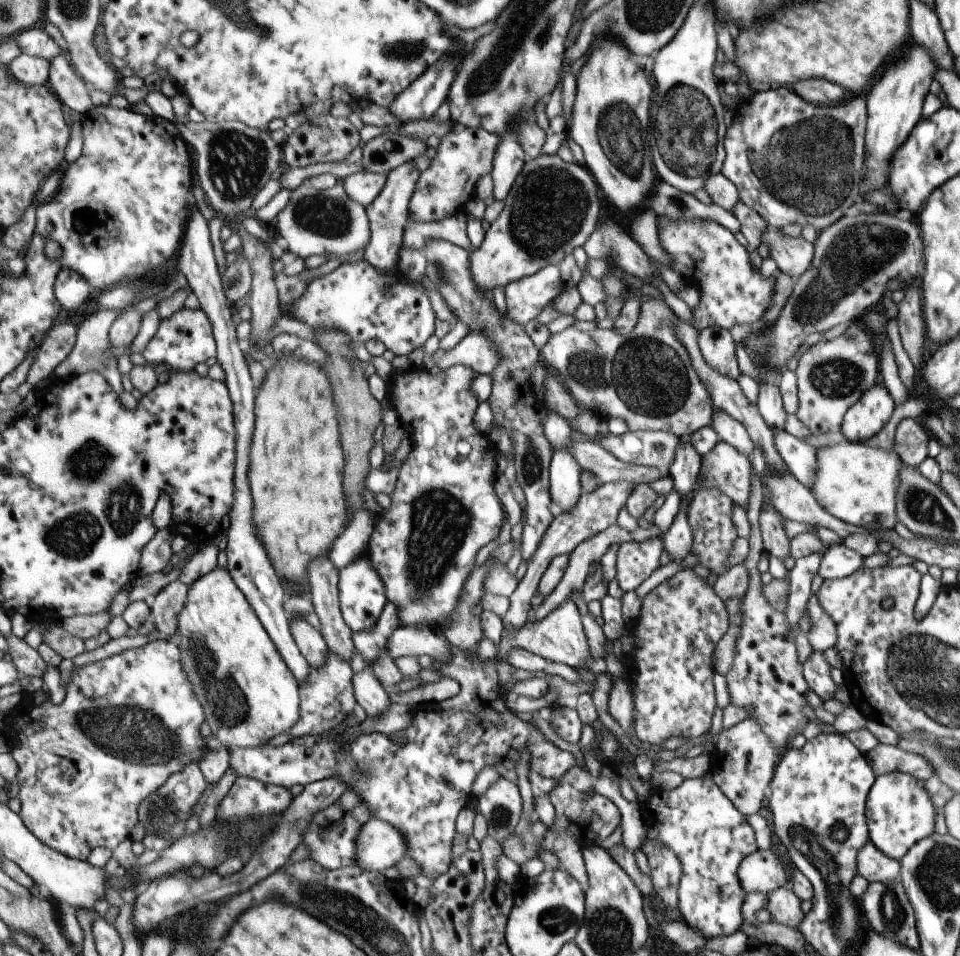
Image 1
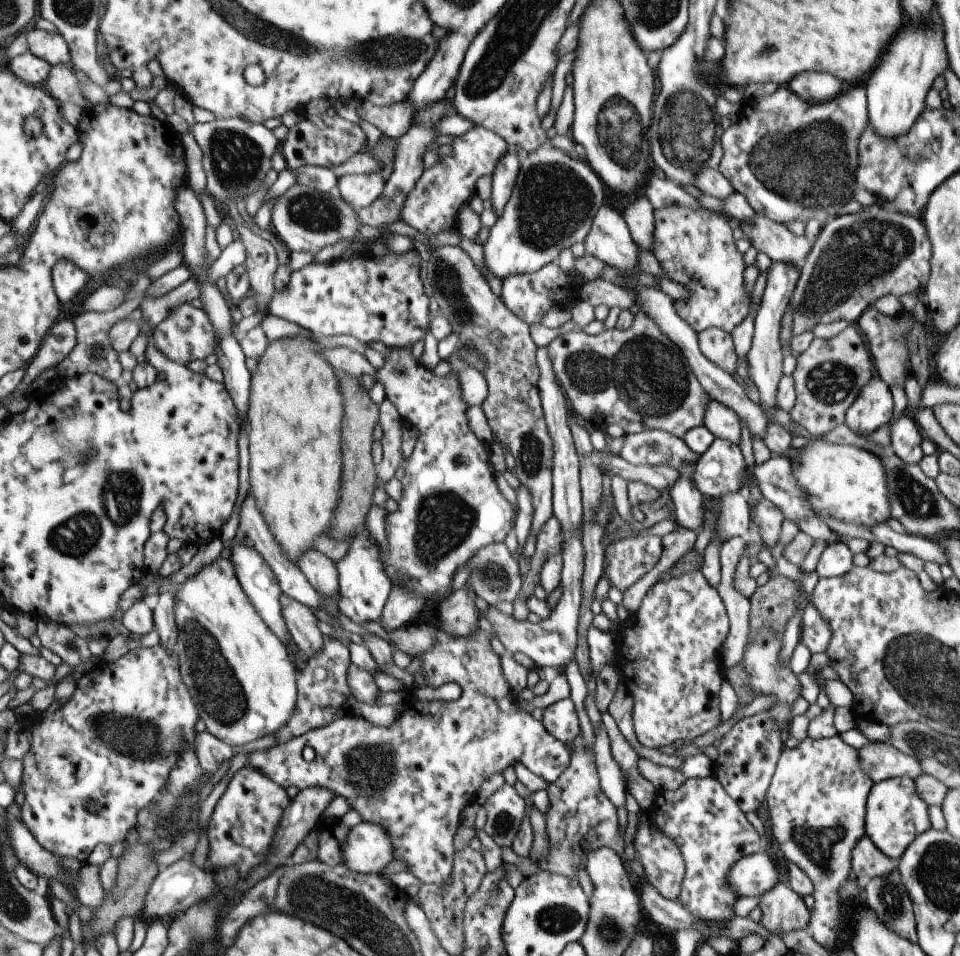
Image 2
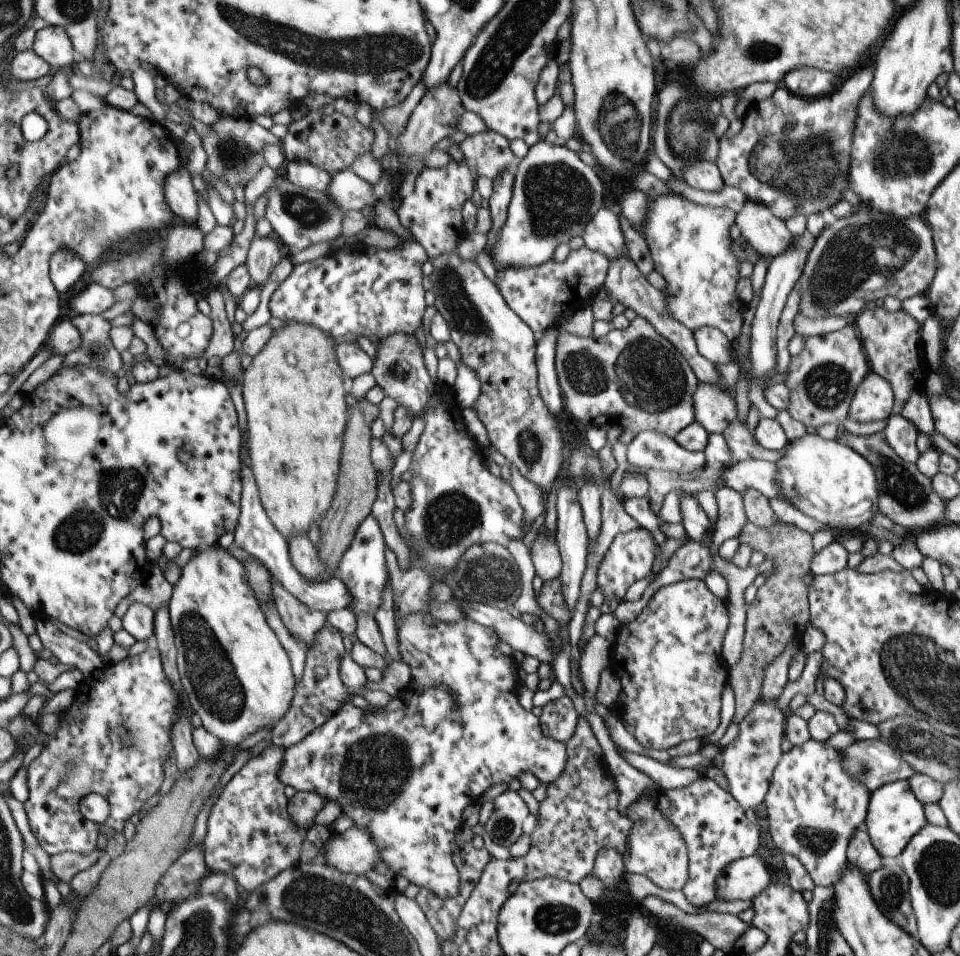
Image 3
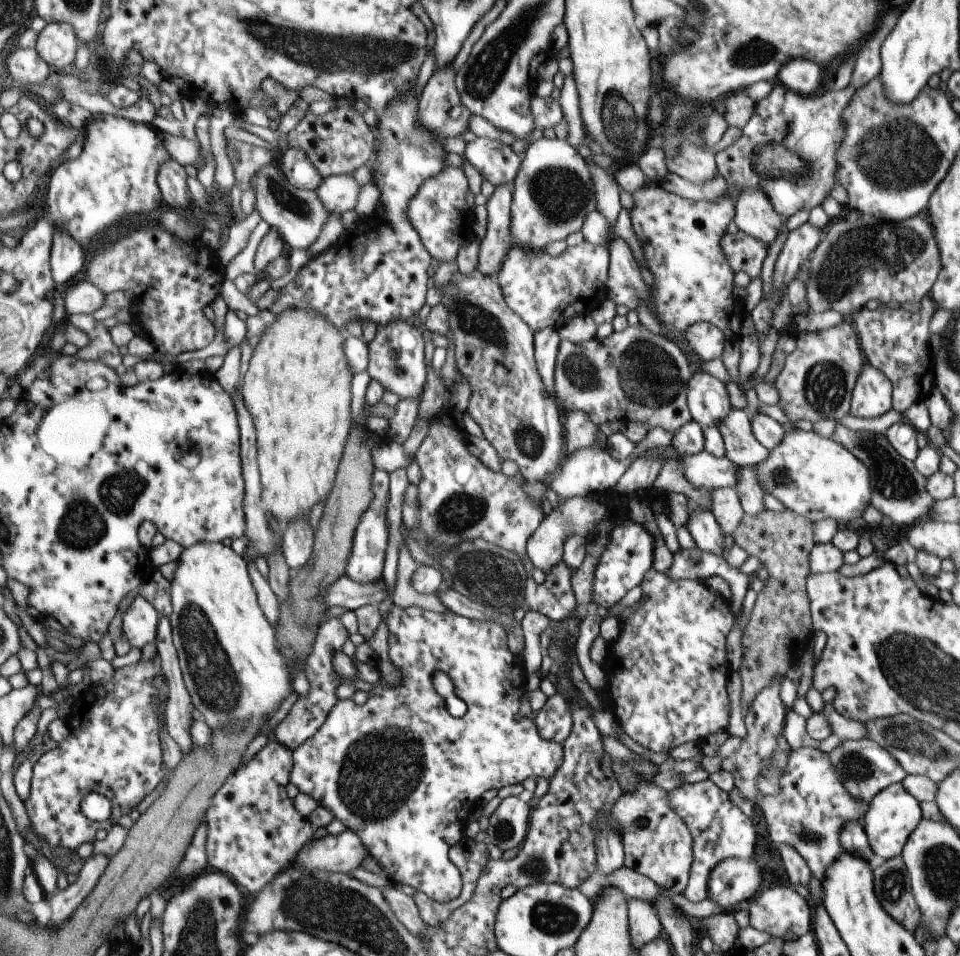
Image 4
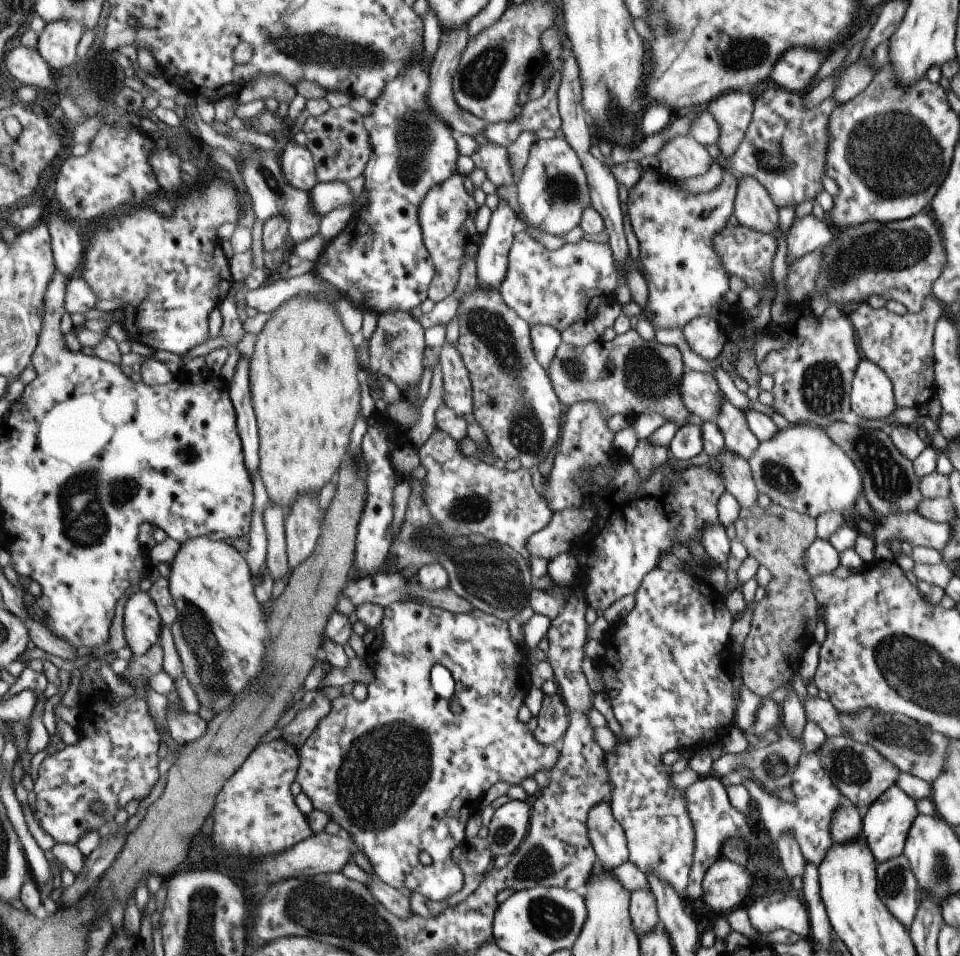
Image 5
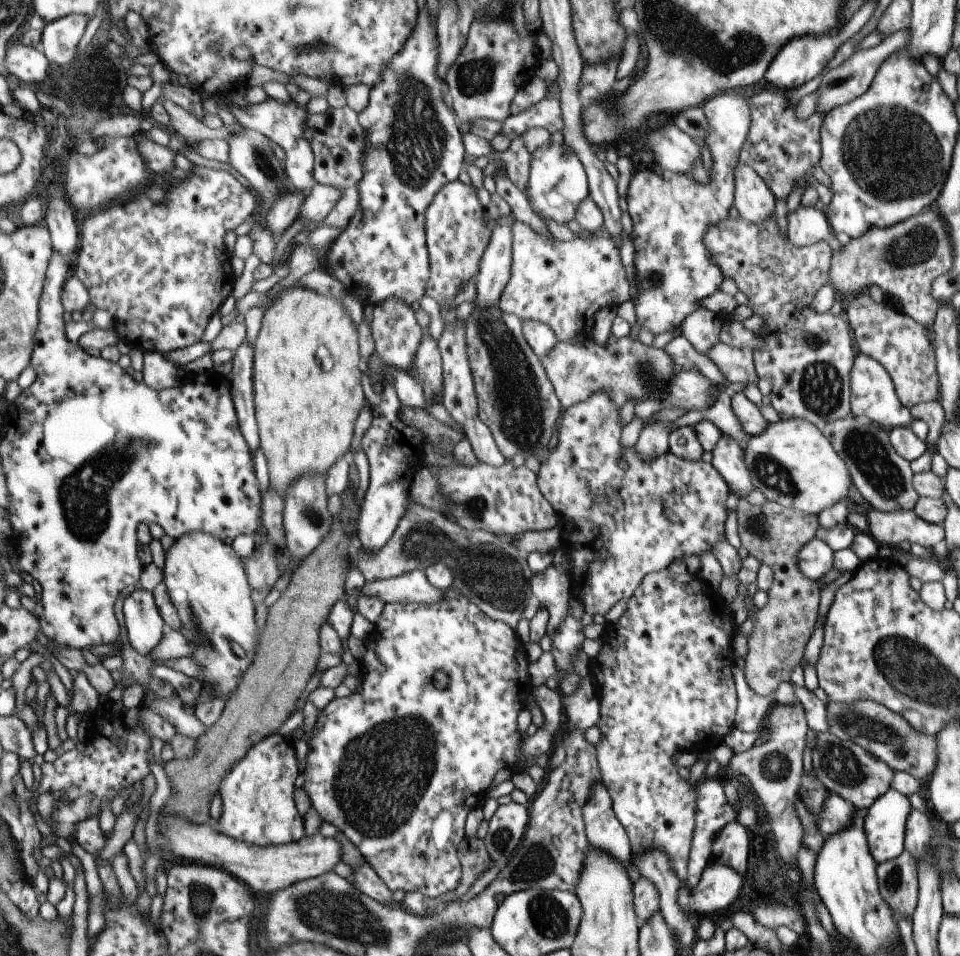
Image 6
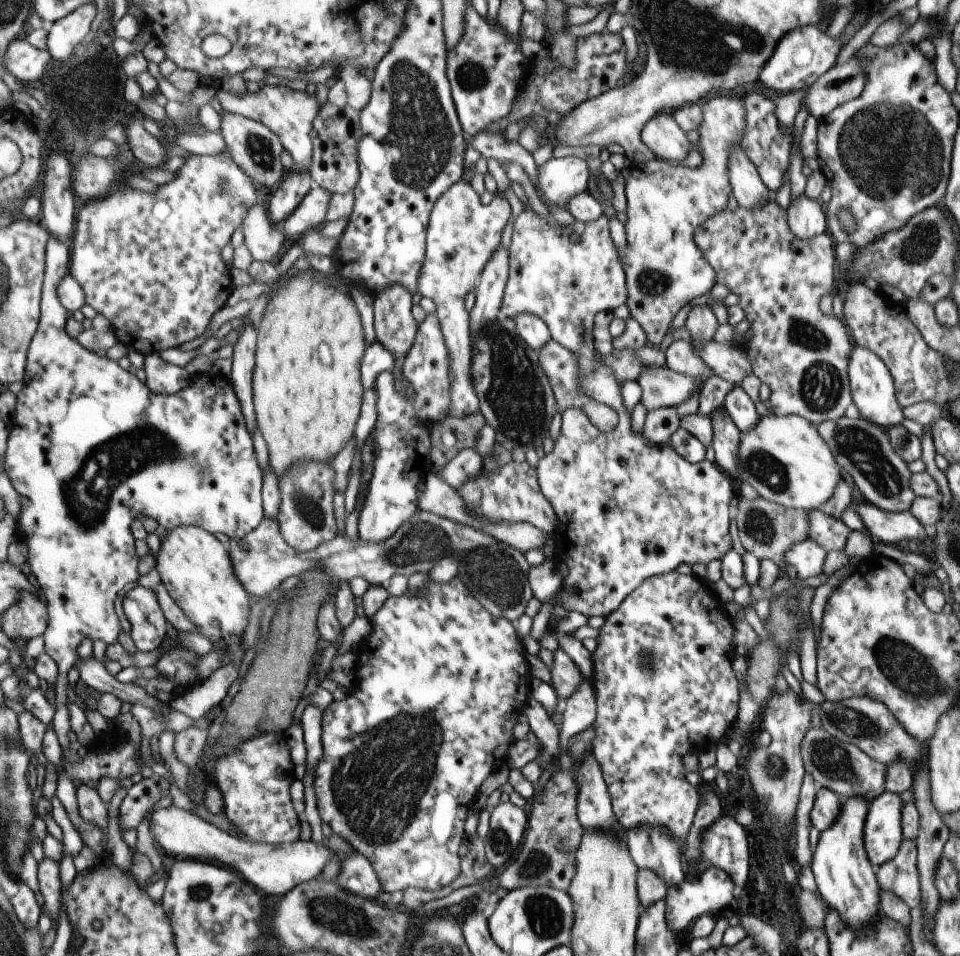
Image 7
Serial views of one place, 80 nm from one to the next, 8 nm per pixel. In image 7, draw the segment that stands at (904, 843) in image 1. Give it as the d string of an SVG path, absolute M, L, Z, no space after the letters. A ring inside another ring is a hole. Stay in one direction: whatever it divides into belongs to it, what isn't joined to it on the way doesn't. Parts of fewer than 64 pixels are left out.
M885 790L867 804L868 809L864 820L862 839L865 854L875 869L895 856L900 842L903 840L900 823L902 804L903 802L897 793L890 793Z

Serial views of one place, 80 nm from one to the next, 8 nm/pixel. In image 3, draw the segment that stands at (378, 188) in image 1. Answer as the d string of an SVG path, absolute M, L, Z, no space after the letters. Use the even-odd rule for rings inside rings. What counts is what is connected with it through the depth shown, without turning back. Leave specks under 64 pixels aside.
M347 169L332 175L331 182L324 191L343 211L363 210L365 206L375 206L379 201L373 194L373 186L357 173Z

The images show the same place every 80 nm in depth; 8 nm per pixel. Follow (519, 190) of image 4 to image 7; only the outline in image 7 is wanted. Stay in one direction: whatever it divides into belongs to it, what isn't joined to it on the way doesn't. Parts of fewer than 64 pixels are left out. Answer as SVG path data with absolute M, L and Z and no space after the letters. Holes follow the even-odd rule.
M575 156L550 157L537 167L537 186L545 200L566 208L573 195L587 191L590 170L586 160Z

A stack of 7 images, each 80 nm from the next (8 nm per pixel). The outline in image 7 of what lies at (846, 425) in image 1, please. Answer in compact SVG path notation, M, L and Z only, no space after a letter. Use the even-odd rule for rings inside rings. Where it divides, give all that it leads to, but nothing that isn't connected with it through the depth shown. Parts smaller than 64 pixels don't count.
M855 345L849 351L846 373L852 403L857 408L859 416L884 430L900 424L904 416L894 395L892 376L883 361L874 352Z

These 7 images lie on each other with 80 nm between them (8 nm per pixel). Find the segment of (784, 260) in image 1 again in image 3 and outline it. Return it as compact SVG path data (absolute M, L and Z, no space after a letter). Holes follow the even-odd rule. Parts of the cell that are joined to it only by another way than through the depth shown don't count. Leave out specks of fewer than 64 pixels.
M749 199L735 213L734 223L744 242L752 246L761 258L777 256L790 247L794 239L784 221L777 218L764 204Z

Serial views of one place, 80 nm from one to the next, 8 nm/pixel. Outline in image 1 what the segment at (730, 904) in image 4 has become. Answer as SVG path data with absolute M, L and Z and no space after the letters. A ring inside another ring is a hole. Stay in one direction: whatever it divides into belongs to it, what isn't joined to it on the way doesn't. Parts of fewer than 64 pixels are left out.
M757 849L755 852L743 857L736 870L738 885L743 893L768 892L788 886L785 872L775 855L769 849Z

